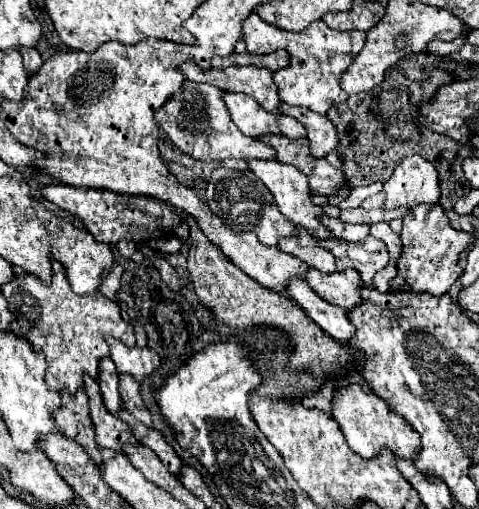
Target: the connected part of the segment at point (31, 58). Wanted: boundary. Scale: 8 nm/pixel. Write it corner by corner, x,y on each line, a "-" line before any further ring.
20,48
22,56
24,56
24,64
26,64
26,70
32,74
34,70
38,70
38,66
42,66
42,58
38,54
38,50
30,50
30,48

